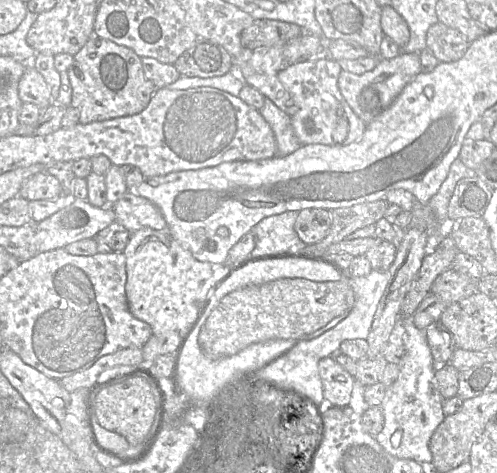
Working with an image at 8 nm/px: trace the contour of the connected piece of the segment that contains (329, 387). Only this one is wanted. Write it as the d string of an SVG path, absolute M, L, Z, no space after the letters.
M333 357L320 359L319 374L326 400L325 406L348 406L354 389L354 378Z

